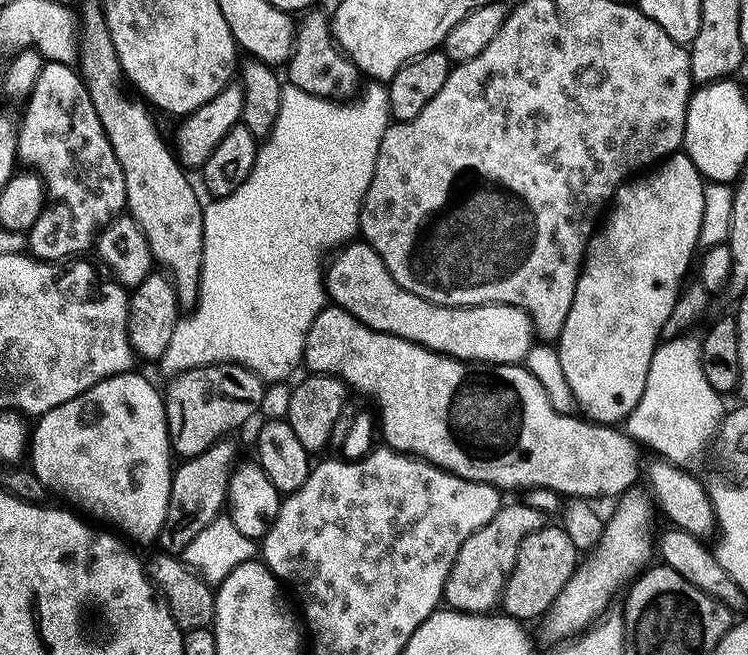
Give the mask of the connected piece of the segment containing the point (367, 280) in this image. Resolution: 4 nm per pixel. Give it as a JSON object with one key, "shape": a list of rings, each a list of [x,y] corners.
{"shape":[[[363,242],[345,244],[327,261],[326,296],[335,307],[344,308],[354,314],[358,322],[374,330],[406,338],[455,360],[519,364],[534,343],[532,320],[521,308],[509,304],[447,308],[445,304],[418,298],[418,294],[410,294],[410,290],[402,290],[402,286],[394,282],[390,270],[386,270],[386,262],[382,262],[378,253]]]}

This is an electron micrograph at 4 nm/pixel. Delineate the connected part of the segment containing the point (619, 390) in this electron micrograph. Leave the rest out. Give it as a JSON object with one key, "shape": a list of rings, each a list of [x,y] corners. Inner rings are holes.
{"shape":[[[673,154],[667,157],[660,167],[649,171],[647,174],[640,174],[635,178],[629,179],[621,184],[620,188],[616,191],[610,205],[610,211],[607,213],[602,227],[588,242],[588,251],[584,253],[584,267],[580,269],[580,277],[574,290],[574,302],[570,306],[570,314],[566,314],[566,322],[562,326],[558,337],[558,351],[560,353],[560,361],[562,362],[562,374],[566,374],[566,382],[572,391],[575,407],[577,409],[581,408],[579,411],[589,421],[598,424],[619,425],[632,413],[634,406],[638,406],[638,398],[642,398],[642,390],[646,390],[646,374],[650,370],[650,358],[654,354],[657,344],[661,343],[662,340],[660,331],[666,322],[666,318],[670,318],[670,314],[674,310],[676,298],[680,295],[682,285],[685,283],[684,275],[688,272],[688,263],[691,260],[693,263],[694,253],[697,251],[700,243],[702,198],[704,197],[704,185],[706,183],[704,177],[696,169],[694,162],[690,162],[690,158],[683,154]]]}

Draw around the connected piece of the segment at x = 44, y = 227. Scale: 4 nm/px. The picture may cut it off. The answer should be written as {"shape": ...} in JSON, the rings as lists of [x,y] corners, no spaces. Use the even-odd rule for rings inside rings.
{"shape":[[[45,62],[32,92],[26,97],[24,117],[21,115],[16,130],[16,155],[21,165],[27,166],[44,182],[44,209],[38,214],[38,222],[28,229],[27,251],[37,260],[64,262],[67,256],[76,256],[93,247],[96,237],[110,221],[125,211],[126,178],[114,150],[98,122],[98,110],[90,102],[83,79],[73,65]]]}

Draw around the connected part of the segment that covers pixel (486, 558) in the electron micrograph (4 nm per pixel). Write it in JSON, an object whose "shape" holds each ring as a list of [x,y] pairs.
{"shape":[[[523,502],[505,503],[498,514],[494,514],[494,518],[482,526],[482,530],[474,530],[474,534],[462,542],[462,550],[458,550],[454,566],[450,566],[450,574],[446,578],[443,603],[459,612],[491,613],[501,603],[504,587],[514,570],[522,542],[534,530],[545,527],[545,524],[545,514],[534,507]]]}

